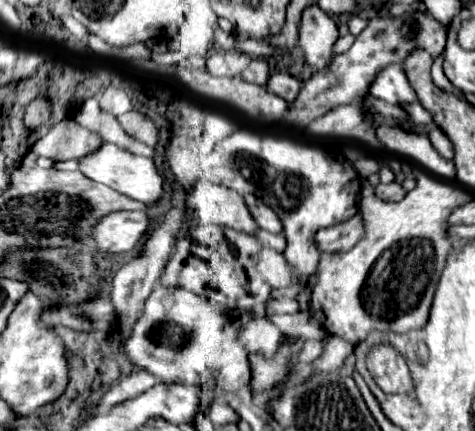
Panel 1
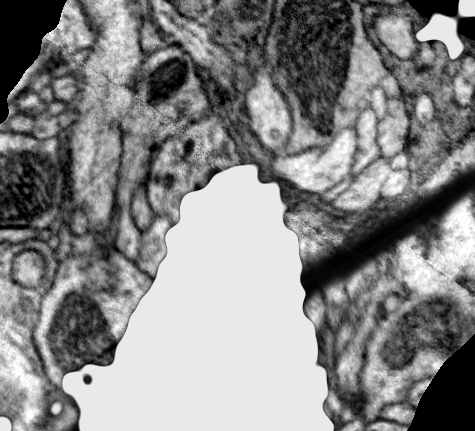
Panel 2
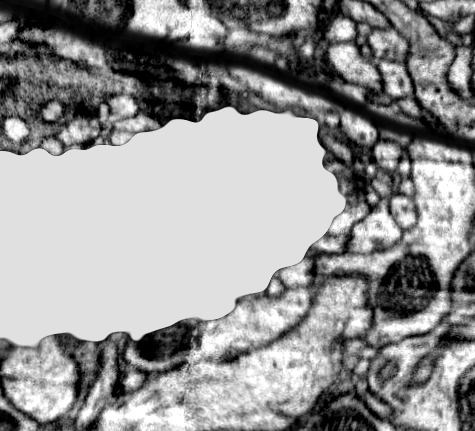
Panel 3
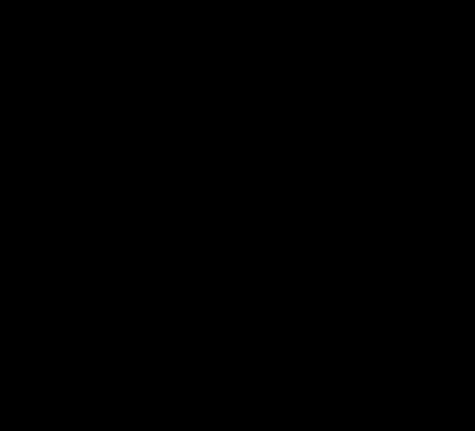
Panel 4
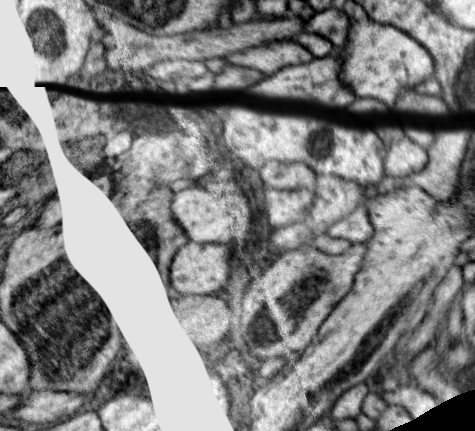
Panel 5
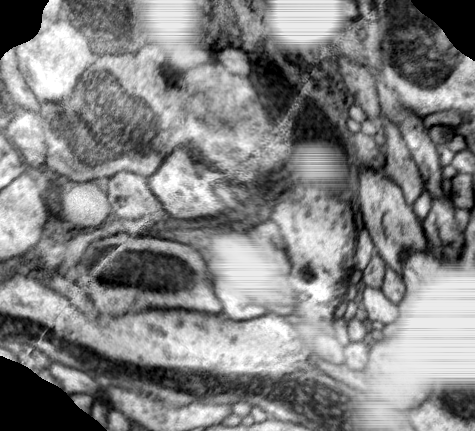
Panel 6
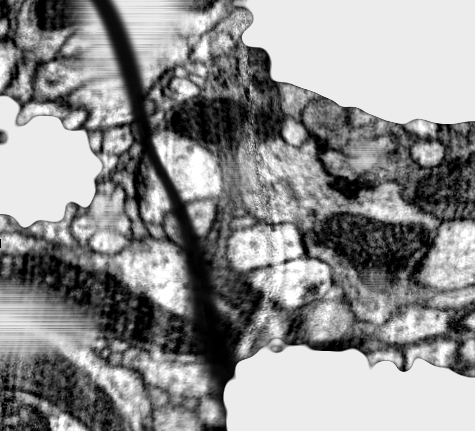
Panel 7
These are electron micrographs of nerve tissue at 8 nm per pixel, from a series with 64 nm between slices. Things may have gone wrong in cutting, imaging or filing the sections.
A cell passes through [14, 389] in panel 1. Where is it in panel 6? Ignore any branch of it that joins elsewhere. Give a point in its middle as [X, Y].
[9, 223]

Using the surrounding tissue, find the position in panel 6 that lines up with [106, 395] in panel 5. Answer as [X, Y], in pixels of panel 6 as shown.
[38, 171]

